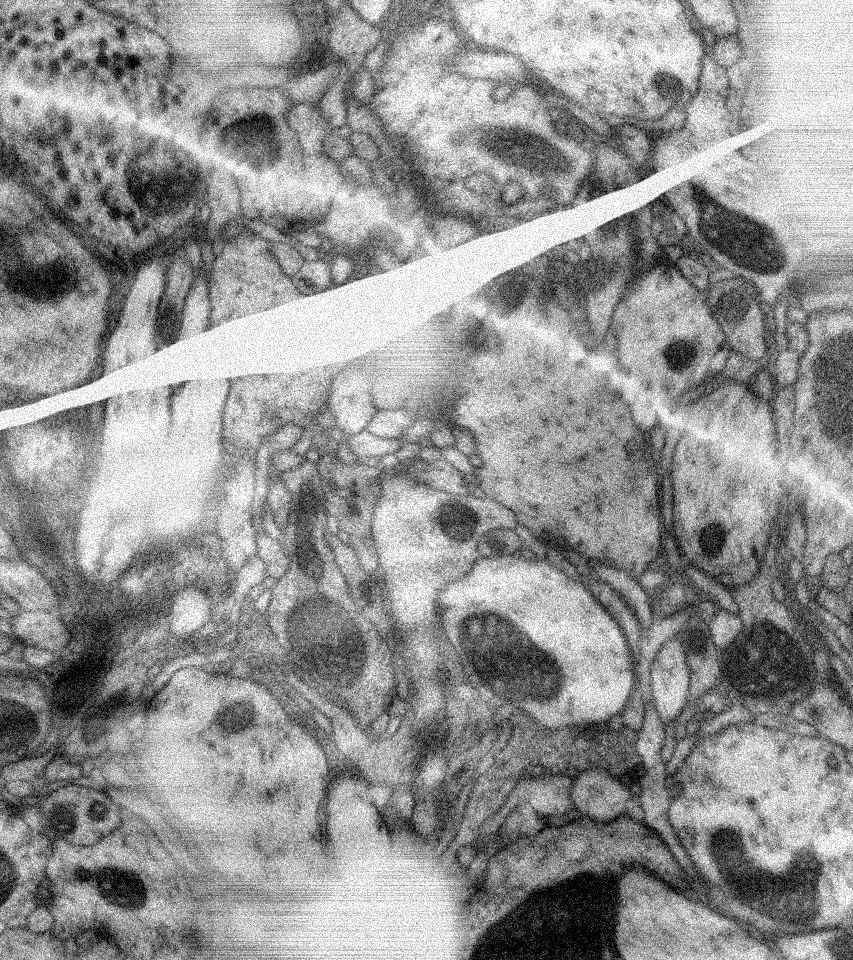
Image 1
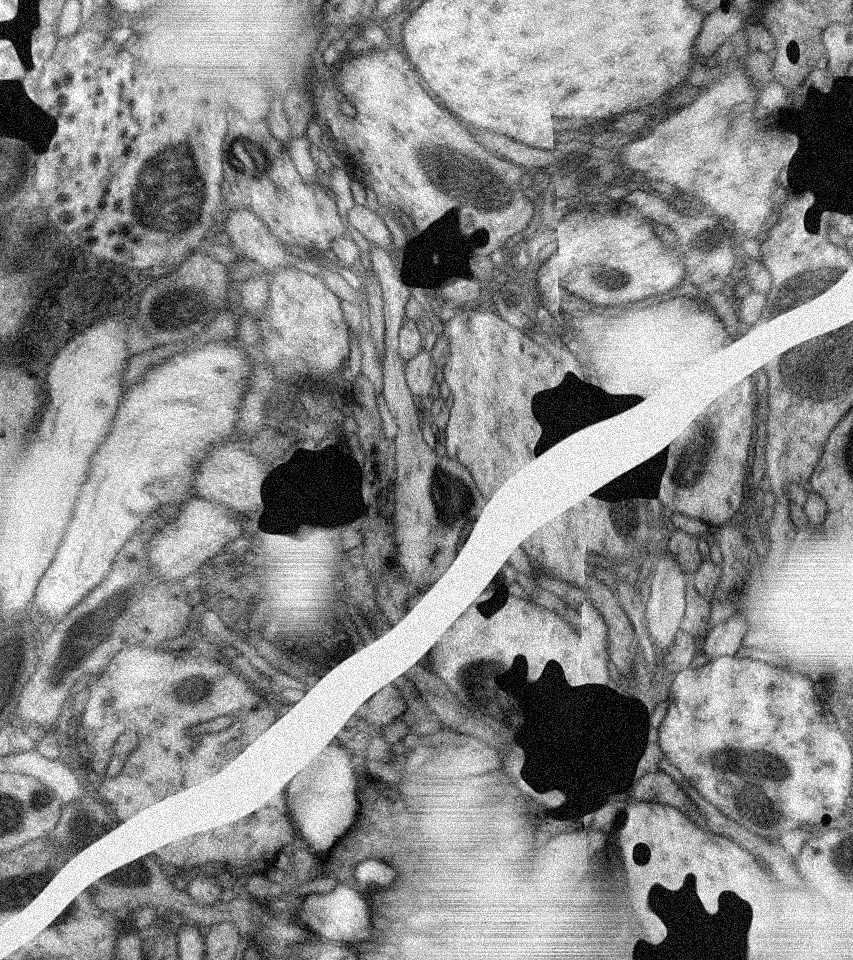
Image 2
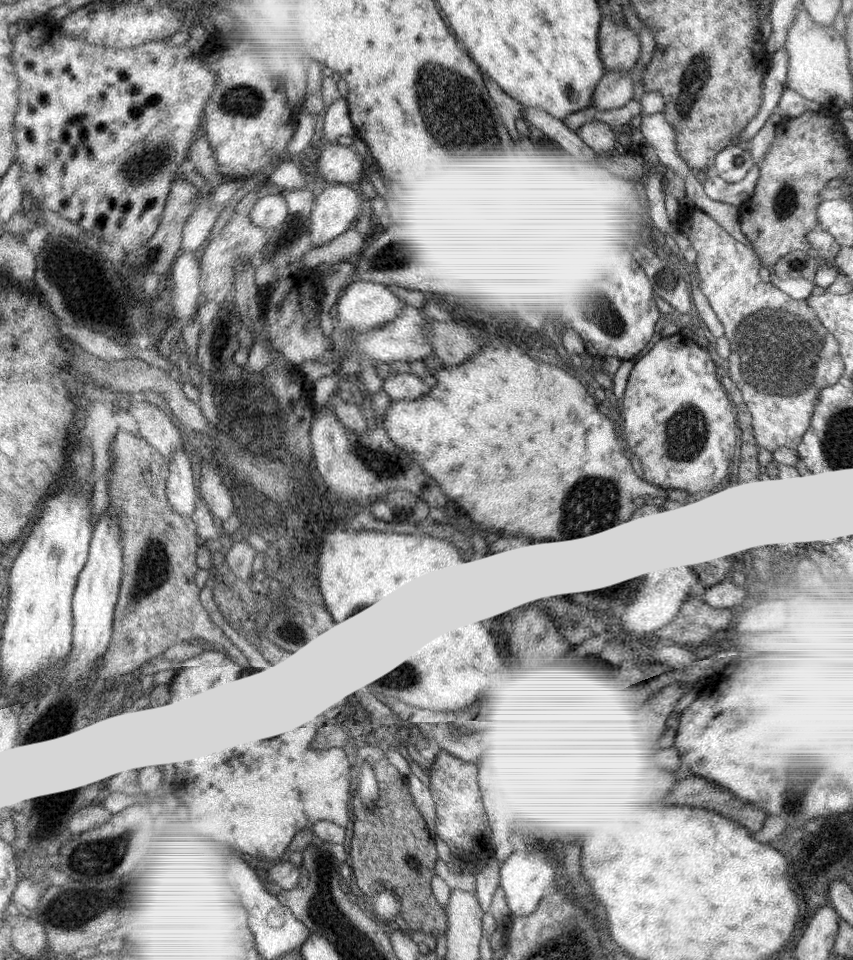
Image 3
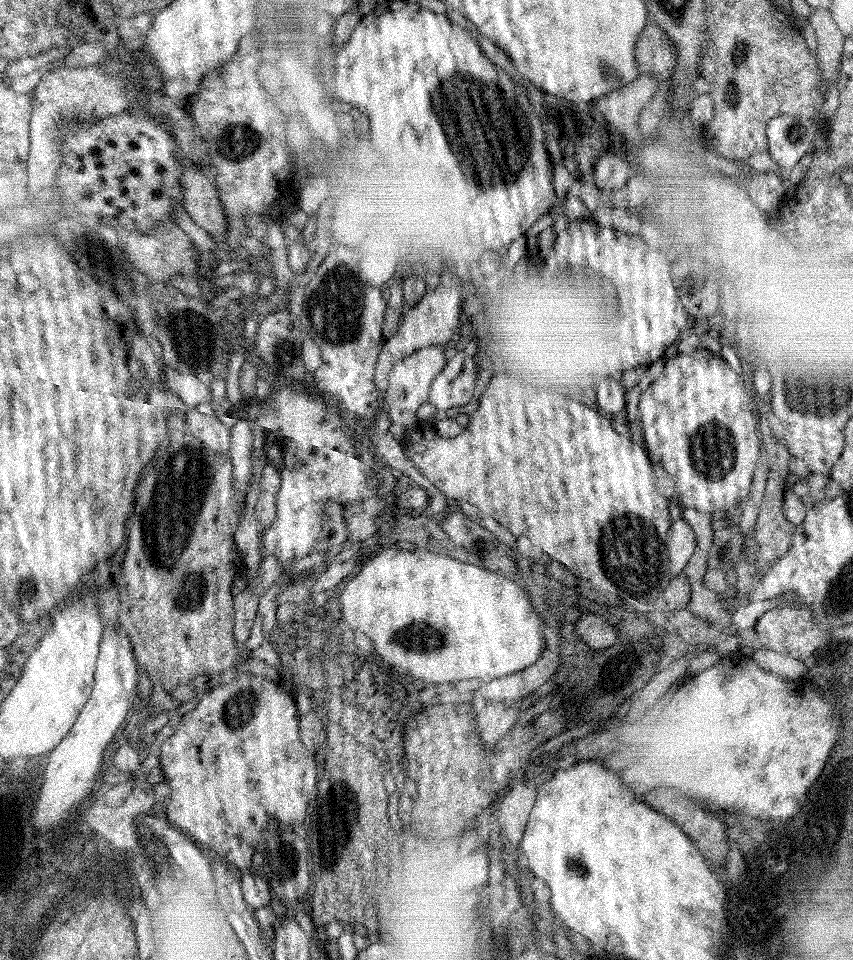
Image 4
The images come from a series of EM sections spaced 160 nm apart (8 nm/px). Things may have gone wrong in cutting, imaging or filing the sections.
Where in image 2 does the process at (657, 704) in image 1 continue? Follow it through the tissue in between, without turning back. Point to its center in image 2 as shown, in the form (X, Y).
(668, 599)

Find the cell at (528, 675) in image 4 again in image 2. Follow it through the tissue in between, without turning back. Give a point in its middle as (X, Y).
(459, 756)

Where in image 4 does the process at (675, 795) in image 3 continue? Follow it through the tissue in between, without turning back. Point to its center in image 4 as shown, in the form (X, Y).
(703, 827)

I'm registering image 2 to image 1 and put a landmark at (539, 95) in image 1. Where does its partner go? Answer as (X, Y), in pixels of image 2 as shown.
(505, 157)

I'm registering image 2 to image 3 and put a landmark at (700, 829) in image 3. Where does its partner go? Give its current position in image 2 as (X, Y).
(682, 822)

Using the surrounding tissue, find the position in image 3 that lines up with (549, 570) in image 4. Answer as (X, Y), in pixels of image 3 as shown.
(465, 531)

